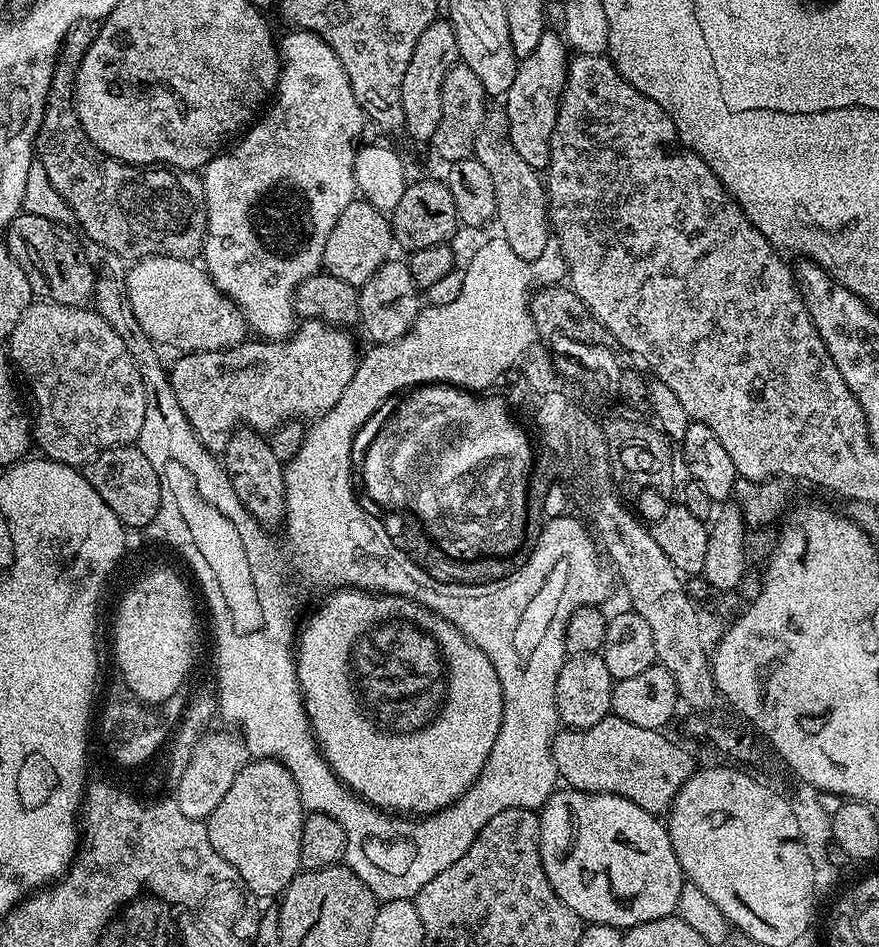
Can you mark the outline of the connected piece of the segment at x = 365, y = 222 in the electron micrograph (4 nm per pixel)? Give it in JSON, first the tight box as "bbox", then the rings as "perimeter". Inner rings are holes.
{"bbox":[322,198,394,290],"perimeter":[[[357,198],[342,210],[338,222],[334,222],[334,230],[330,230],[330,238],[326,238],[322,268],[327,275],[342,278],[342,282],[350,282],[350,286],[358,290],[393,255],[392,248],[394,241],[389,217],[370,206],[370,202]]]}

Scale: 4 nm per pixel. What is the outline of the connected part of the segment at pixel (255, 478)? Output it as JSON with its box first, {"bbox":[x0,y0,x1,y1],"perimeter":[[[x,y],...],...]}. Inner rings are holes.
{"bbox":[222,427,286,525],"perimeter":[[[241,427],[228,439],[222,453],[224,471],[232,479],[234,494],[246,506],[246,510],[260,524],[279,525],[286,515],[284,507],[284,464],[274,458],[274,450],[270,450],[267,439],[259,432]]]}

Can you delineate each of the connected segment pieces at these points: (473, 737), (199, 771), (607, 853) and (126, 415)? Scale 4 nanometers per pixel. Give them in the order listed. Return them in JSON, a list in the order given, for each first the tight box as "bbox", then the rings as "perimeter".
[{"bbox":[296,588,502,817],"perimeter":[[[349,588],[347,590],[332,590],[321,602],[320,608],[312,612],[308,621],[303,621],[298,632],[296,653],[296,681],[300,684],[300,692],[304,696],[304,709],[312,724],[312,735],[324,754],[324,760],[334,770],[338,779],[376,808],[393,814],[411,814],[413,817],[430,816],[440,812],[446,806],[456,803],[461,796],[474,786],[478,774],[486,766],[486,758],[490,758],[490,750],[494,750],[494,738],[498,738],[498,730],[502,726],[502,684],[498,682],[498,672],[482,654],[478,646],[474,646],[459,630],[444,620],[437,612],[431,612],[417,600],[409,600],[407,596],[389,596],[371,590]]]},{"bbox":[174,730,250,821],"perimeter":[[[215,730],[205,732],[200,737],[198,746],[194,746],[192,757],[182,778],[175,781],[174,799],[178,810],[182,810],[186,818],[207,821],[214,806],[222,802],[226,790],[234,786],[234,778],[238,778],[240,771],[248,765],[250,759],[248,747],[235,731],[232,732],[215,732]]]},{"bbox":[539,790,686,930],"perimeter":[[[557,790],[544,803],[539,817],[540,840],[545,845],[560,844],[568,836],[568,857],[565,860],[545,858],[542,870],[554,894],[558,894],[558,898],[566,902],[566,906],[570,906],[581,920],[627,930],[675,913],[678,894],[682,894],[686,877],[678,862],[678,854],[674,854],[665,821],[660,816],[650,814],[642,810],[642,806],[634,806],[634,802],[614,794]]]},{"bbox":[6,302,146,469],"perimeter":[[[34,302],[22,314],[6,344],[11,363],[24,371],[32,387],[37,412],[30,431],[35,447],[40,447],[47,459],[79,469],[98,458],[102,450],[135,445],[139,441],[142,418],[146,418],[146,386],[142,386],[142,374],[138,374],[130,350],[126,350],[126,342],[114,334],[114,326],[91,307]]]}]

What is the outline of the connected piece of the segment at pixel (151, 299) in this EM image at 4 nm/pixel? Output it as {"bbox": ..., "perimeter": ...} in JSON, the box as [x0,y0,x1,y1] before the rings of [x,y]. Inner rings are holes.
{"bbox":[126,256,250,354],"perimeter":[[[146,256],[135,261],[128,268],[126,294],[130,310],[134,310],[134,318],[146,335],[165,349],[177,348],[180,354],[231,350],[245,343],[244,335],[250,332],[239,306],[192,260]]]}

